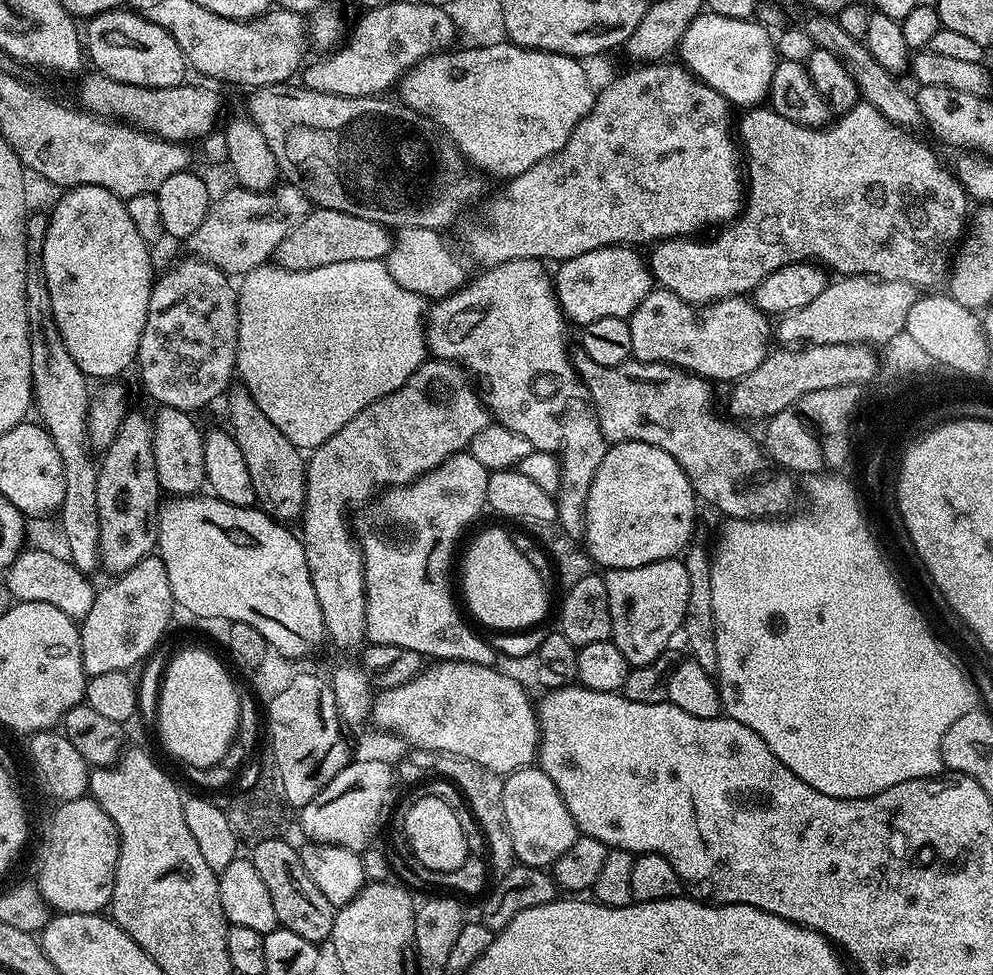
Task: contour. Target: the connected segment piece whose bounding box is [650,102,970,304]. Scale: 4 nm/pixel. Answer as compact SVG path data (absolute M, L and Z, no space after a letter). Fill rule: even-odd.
M863 102L853 106L849 112L843 113L835 122L829 123L827 128L798 126L794 122L790 122L790 118L782 118L782 114L778 114L770 106L752 106L745 112L748 113L741 120L739 117L738 120L738 136L742 141L743 151L746 153L746 203L743 205L740 215L723 230L717 231L720 233L713 240L677 238L659 241L651 249L653 252L652 256L650 255L652 275L659 287L678 294L678 298L691 304L707 304L714 300L722 300L726 296L751 293L767 276L774 274L774 270L778 270L782 266L812 261L827 266L833 273L836 271L836 274L840 276L875 276L881 280L897 280L917 286L936 284L939 280L941 283L942 277L949 271L950 257L953 255L958 241L964 236L966 225L969 223L970 197L964 191L964 185L960 183L959 179L953 173L951 176L936 161L934 153L919 152L918 149L912 148L910 141L903 140L896 133L899 131L889 130L887 127L884 127L885 129L872 128L872 119L874 119L872 107Z

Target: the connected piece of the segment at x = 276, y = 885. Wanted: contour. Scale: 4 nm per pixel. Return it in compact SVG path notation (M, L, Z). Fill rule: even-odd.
M281 838L251 845L252 865L254 870L258 870L258 875L274 902L277 925L286 930L294 930L294 934L318 946L323 945L323 940L325 943L332 935L338 910L322 895L322 890L318 890L318 885L311 880L310 874L306 874L306 866L302 866L297 845L287 844L286 841L287 839Z

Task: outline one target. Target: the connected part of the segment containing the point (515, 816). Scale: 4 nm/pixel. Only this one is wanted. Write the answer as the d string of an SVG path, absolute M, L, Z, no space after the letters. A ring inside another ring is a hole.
M539 766L517 768L504 776L502 810L506 810L506 826L510 830L510 842L521 865L547 869L560 855L574 846L578 829L566 802L558 794L554 782Z

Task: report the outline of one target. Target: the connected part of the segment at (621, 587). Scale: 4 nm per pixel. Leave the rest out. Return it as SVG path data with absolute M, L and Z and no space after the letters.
M673 558L650 562L633 568L609 568L603 573L606 598L610 598L612 642L622 651L631 667L652 664L671 645L671 638L683 627L686 602L690 602L690 574L686 574L683 559Z

